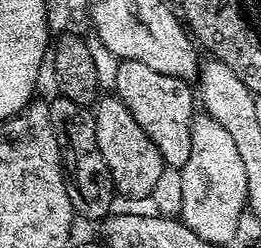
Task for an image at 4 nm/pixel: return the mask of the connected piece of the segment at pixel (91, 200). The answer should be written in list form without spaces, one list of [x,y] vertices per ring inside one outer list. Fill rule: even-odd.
[[[55,95],[53,99],[49,101],[50,117],[52,130],[62,148],[62,171],[66,174],[68,198],[81,219],[83,216],[86,220],[101,222],[111,215],[115,207],[113,204],[114,200],[116,201],[116,193],[108,162],[104,162],[104,154],[100,154],[100,146],[96,143],[93,111],[89,107],[72,102],[72,98]]]

